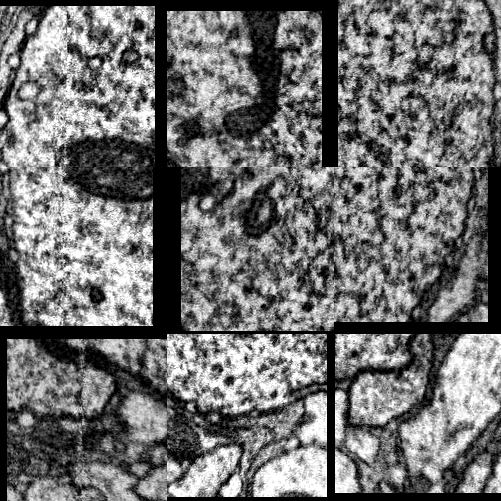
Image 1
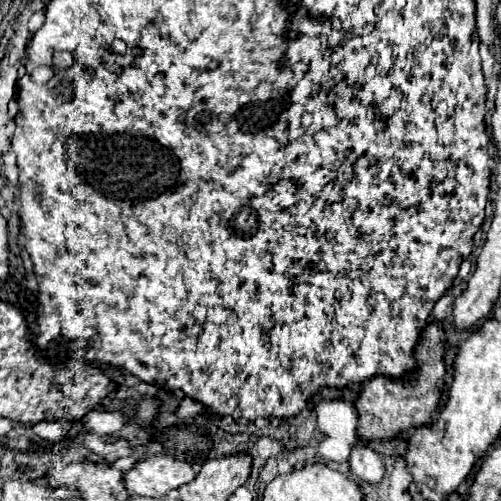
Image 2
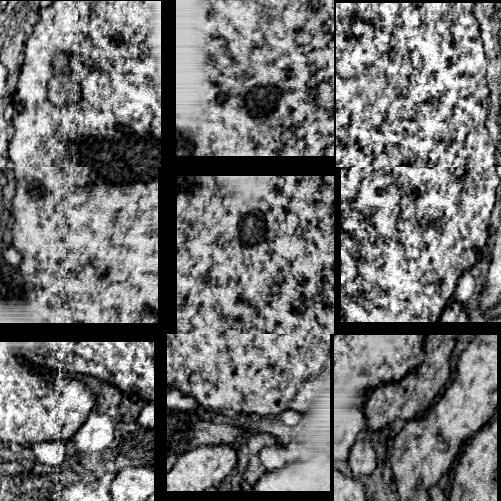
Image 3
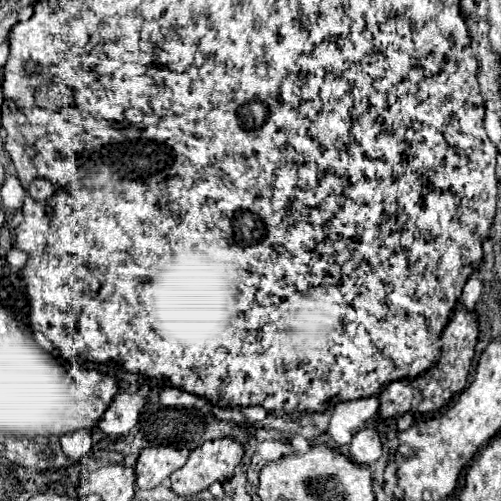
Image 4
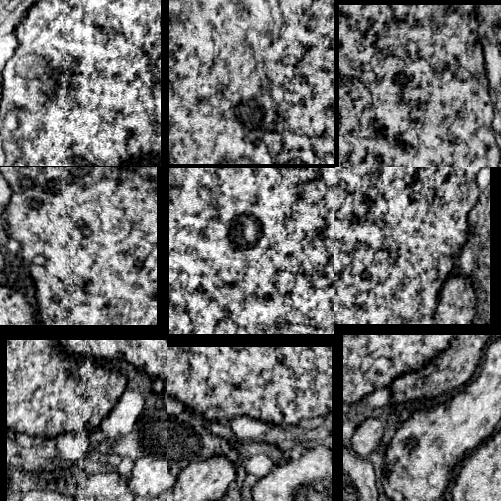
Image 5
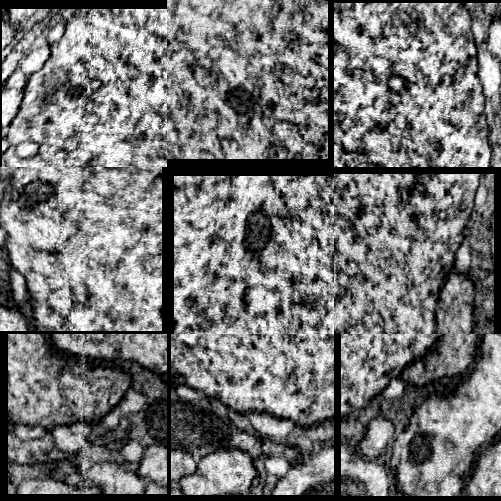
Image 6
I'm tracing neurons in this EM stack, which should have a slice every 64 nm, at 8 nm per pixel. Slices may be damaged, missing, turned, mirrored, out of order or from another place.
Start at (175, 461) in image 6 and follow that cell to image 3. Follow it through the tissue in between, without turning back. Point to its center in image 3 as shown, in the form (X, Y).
(132, 487)

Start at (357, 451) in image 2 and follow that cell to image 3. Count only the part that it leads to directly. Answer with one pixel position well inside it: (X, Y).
(362, 457)

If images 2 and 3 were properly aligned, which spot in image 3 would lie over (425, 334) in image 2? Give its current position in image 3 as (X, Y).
(426, 340)

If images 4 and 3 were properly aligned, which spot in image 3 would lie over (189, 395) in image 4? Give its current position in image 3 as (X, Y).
(176, 394)

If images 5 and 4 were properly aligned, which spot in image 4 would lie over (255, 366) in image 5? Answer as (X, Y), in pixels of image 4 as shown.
(267, 357)

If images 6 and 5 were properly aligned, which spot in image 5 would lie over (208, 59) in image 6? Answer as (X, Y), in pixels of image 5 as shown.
(220, 66)

